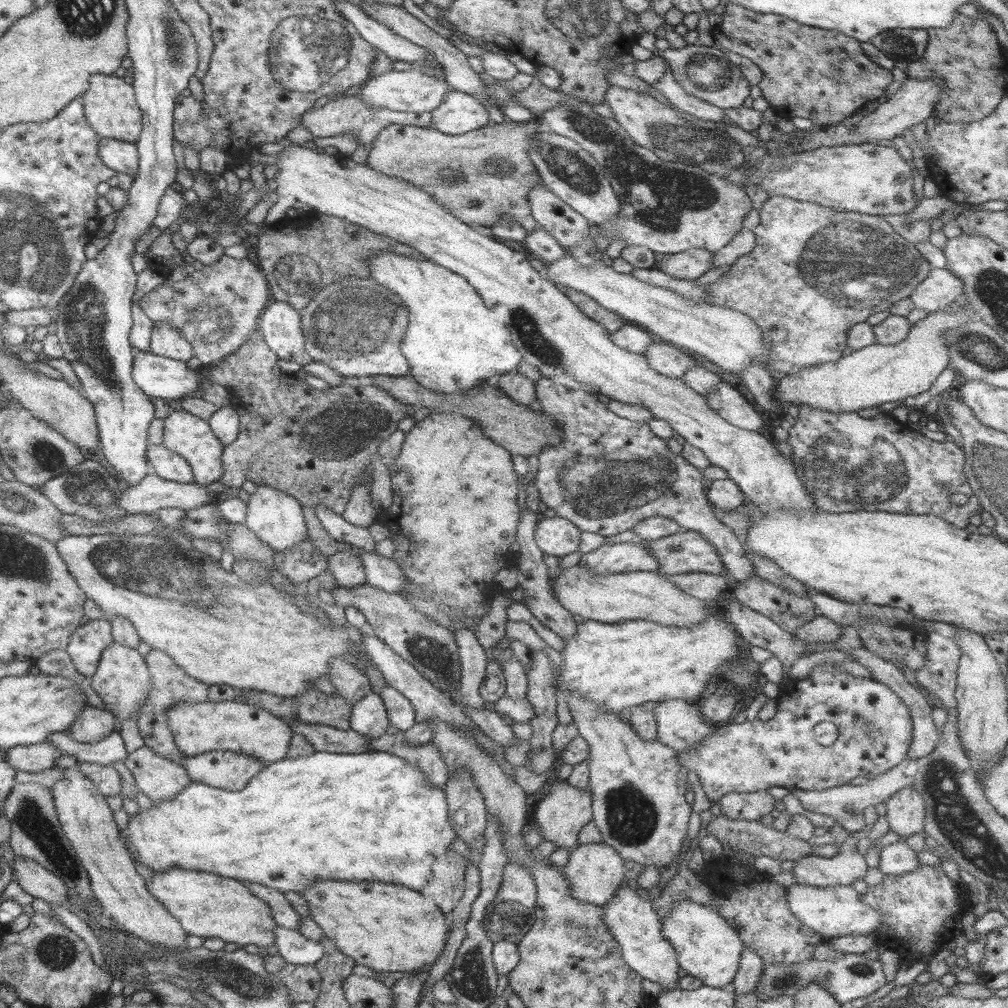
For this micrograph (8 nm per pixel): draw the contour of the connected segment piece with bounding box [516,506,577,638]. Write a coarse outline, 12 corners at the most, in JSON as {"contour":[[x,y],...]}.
{"contour":[[538,514],[518,520],[521,603],[561,638],[577,623],[552,594],[551,572],[535,542]]}

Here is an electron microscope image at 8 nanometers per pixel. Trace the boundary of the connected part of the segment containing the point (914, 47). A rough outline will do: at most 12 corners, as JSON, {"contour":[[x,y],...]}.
{"contour":[[891,29],[872,38],[894,63],[918,62],[924,29]]}

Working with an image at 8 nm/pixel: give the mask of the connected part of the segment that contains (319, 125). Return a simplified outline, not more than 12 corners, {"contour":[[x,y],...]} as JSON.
{"contour":[[360,93],[304,112],[314,137],[354,135],[368,151],[390,125],[431,128],[430,113],[367,107]]}

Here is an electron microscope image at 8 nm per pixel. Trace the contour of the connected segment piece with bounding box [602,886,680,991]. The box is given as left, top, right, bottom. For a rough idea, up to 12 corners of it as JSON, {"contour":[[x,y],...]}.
{"contour":[[619,887],[602,908],[625,964],[678,988],[676,952],[652,899]]}

